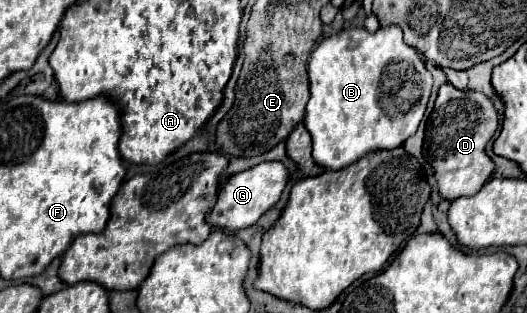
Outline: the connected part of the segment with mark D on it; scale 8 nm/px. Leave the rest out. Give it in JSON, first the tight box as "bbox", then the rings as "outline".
{"bbox":[424,84,498,200],"outline":[[[450,84],[440,86],[434,110],[432,110],[432,114],[428,116],[428,122],[426,122],[424,156],[430,162],[430,166],[434,168],[434,176],[436,176],[436,182],[438,182],[438,192],[440,192],[442,198],[456,200],[456,198],[462,198],[462,196],[472,196],[484,186],[484,182],[494,172],[492,160],[486,156],[486,144],[494,136],[496,128],[498,128],[498,112],[484,94],[470,92],[470,90],[460,92],[458,88],[450,86]]]}

